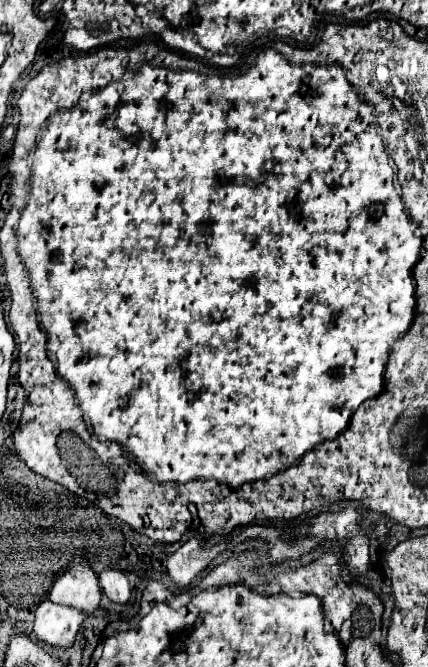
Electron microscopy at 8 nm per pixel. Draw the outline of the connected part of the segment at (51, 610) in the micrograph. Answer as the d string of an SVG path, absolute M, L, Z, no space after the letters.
M44 600L36 608L34 634L38 640L50 646L70 648L76 640L76 632L84 622L84 618L86 616L82 612L74 612L74 608Z

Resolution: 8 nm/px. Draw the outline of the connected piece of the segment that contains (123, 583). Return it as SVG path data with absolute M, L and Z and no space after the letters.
M104 570L100 574L100 588L102 592L128 592L128 598L130 598L128 578L118 570Z

